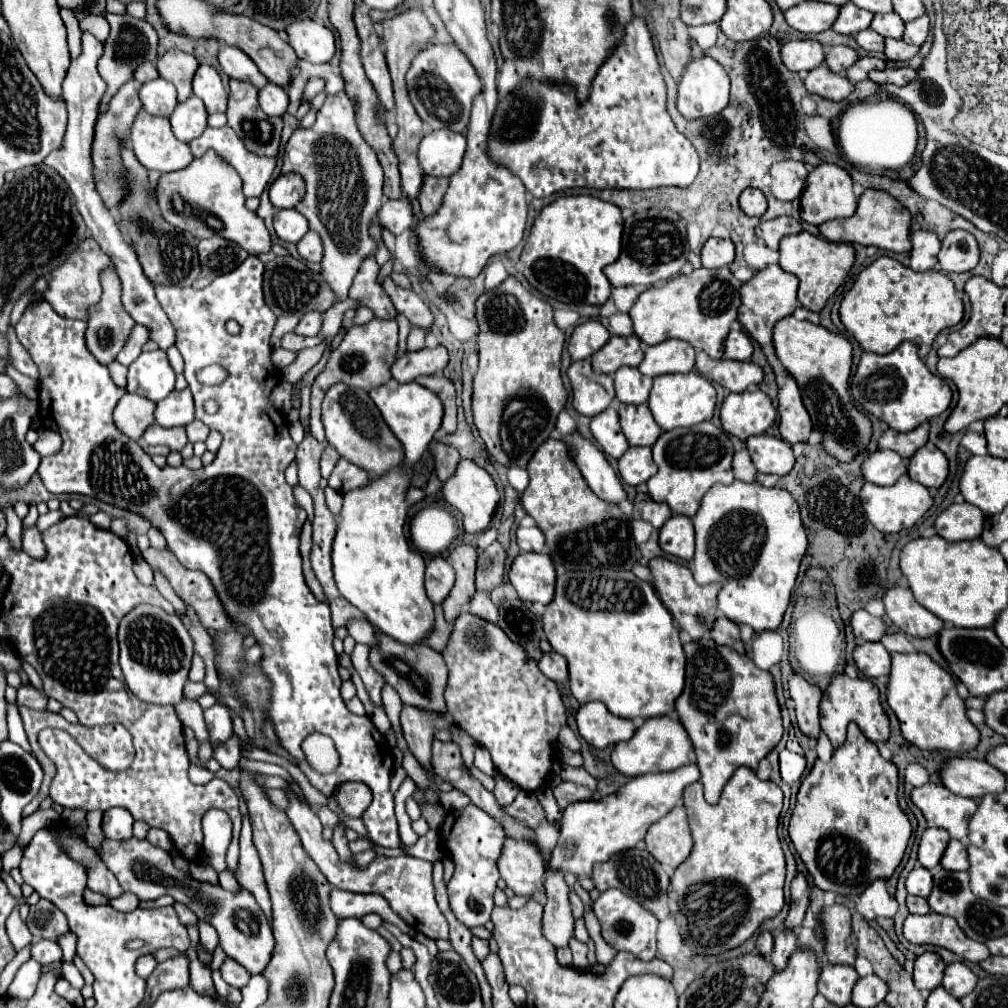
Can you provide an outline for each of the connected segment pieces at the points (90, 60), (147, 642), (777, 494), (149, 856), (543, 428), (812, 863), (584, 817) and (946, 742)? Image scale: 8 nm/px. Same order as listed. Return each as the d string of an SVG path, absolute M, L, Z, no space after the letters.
M84 32L82 34L82 54L76 60L72 60L68 76L64 80L64 98L66 98L66 108L68 108L68 128L66 128L64 144L56 152L50 152L48 158L44 160L44 164L52 166L64 178L64 182L70 186L70 190L76 198L78 212L82 214L86 226L90 228L92 238L114 262L116 272L120 274L120 280L124 284L124 292L122 292L124 308L128 308L128 312L132 314L136 324L144 324L150 328L150 338L162 350L168 350L176 342L174 328L172 328L168 316L164 316L164 310L160 308L160 304L154 296L154 286L148 282L148 278L144 276L144 272L140 268L140 262L136 260L134 248L122 236L110 210L104 206L100 194L96 192L96 180L94 180L94 170L92 170L92 142L94 142L94 124L98 118L98 104L100 104L102 94L106 92L106 84L96 70L96 62L102 54L104 54L102 42L96 40L92 34Z
M138 604L120 620L118 642L120 666L134 696L156 704L178 704L182 700L182 688L194 656L194 642L176 614L168 614L152 604Z
M740 480L728 486L716 484L704 496L692 522L696 528L696 554L690 564L694 580L698 584L724 584L718 608L728 620L746 624L754 632L776 630L790 604L800 560L808 550L808 534L790 492Z
M130 838L126 842L106 840L102 860L108 866L108 870L118 878L124 892L132 892L140 900L172 896L174 902L188 906L198 916L198 920L206 920L216 928L220 946L228 958L242 964L250 974L264 972L274 950L274 936L266 916L262 914L260 906L256 904L254 896L248 890L240 888L238 892L232 894L224 890L220 884L198 882L184 870L176 868L172 856L166 850L152 846L148 840L136 838Z
M508 276L498 288L484 292L476 302L476 320L478 320L478 348L480 348L480 366L474 376L474 424L486 442L488 452L500 464L518 464L520 468L528 466L528 460L536 448L550 438L550 432L556 426L558 414L564 410L568 392L560 376L560 360L566 334L556 326L552 316L552 306L534 294L530 294L516 276Z
M856 724L848 726L848 738L836 748L830 762L816 760L810 774L802 780L788 834L814 878L814 884L820 890L830 890L846 898L858 896L874 880L888 880L902 862L912 826L898 806L898 768L878 754L878 748L860 732L860 728L856 728Z
M692 758L690 764L668 774L636 776L624 786L624 792L608 794L600 800L582 800L570 804L564 810L564 818L560 820L560 840L550 854L550 864L560 872L590 876L592 866L596 862L604 862L610 856L634 848L640 840L644 840L646 830L662 816L666 816L682 800L686 786L698 780L700 770L696 766L696 758Z
M924 652L892 654L886 702L900 720L902 736L920 750L946 750L966 754L980 742L978 728L966 718L964 700L956 692L954 678Z

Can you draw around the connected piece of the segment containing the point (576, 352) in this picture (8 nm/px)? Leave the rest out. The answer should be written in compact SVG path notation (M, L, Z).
M588 320L574 328L568 342L568 352L572 360L590 358L608 342L608 338L610 338L610 332L598 320Z

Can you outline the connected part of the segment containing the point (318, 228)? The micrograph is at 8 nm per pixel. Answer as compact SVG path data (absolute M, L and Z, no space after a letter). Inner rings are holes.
M346 92L326 98L310 130L296 128L286 144L282 172L300 174L306 182L306 196L296 210L306 216L310 230L318 232L322 238L324 258L320 262L320 274L334 292L336 302L342 302L348 296L348 288L352 286L362 260L372 256L378 248L378 242L370 236L368 228L376 220L384 198L382 166L376 152L358 132L354 102Z

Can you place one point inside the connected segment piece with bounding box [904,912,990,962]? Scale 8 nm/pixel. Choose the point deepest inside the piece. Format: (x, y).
(933, 929)

